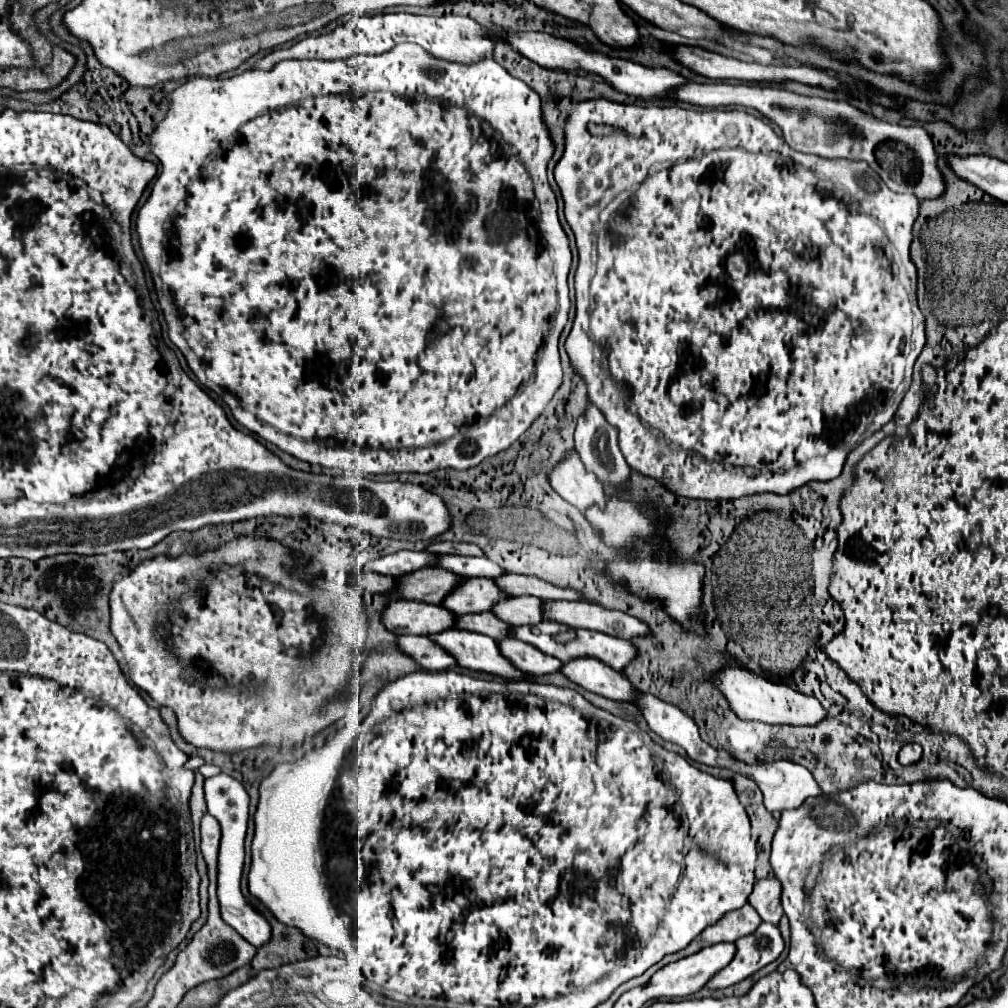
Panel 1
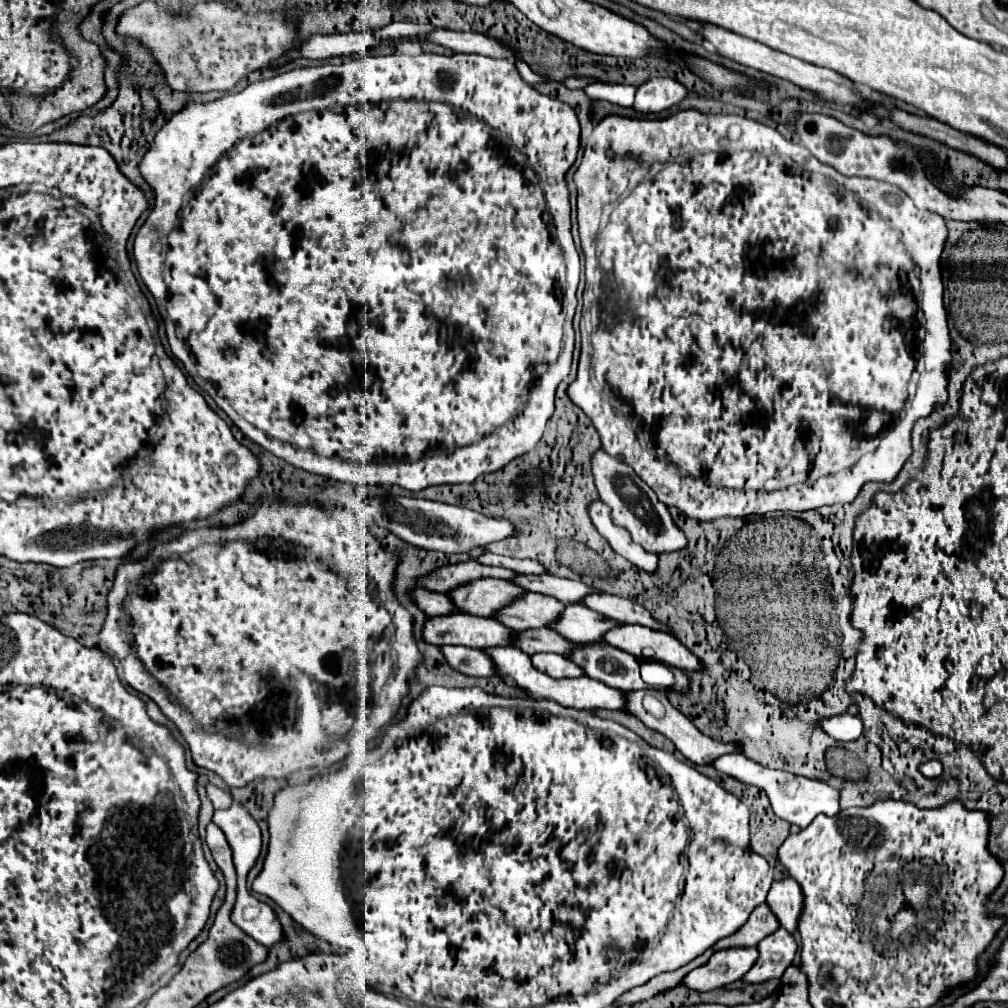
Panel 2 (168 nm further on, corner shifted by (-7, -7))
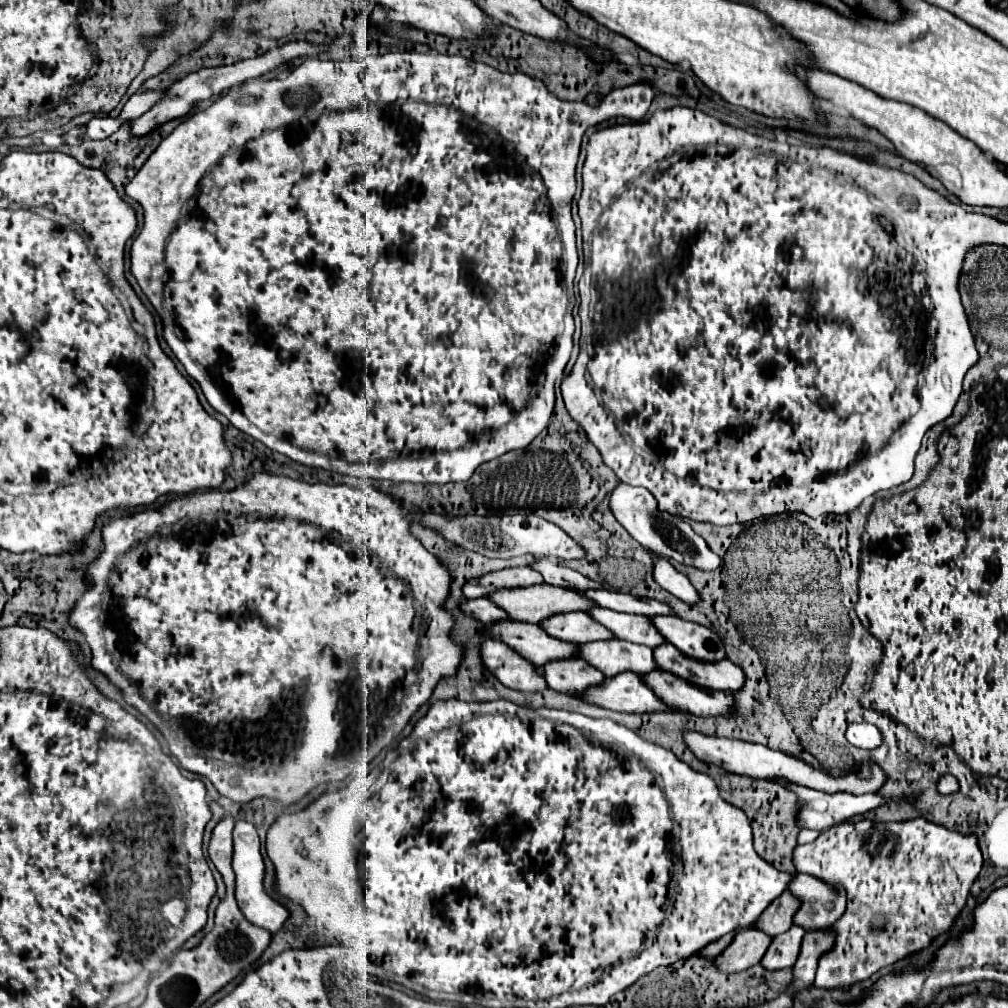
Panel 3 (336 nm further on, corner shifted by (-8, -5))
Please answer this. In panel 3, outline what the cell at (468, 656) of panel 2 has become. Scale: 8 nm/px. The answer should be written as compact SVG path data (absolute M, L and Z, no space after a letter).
M494 639L482 641L480 657L484 667L510 689L520 689L520 691L546 689L544 675L534 665L530 665L530 661L514 653L502 641L494 641Z

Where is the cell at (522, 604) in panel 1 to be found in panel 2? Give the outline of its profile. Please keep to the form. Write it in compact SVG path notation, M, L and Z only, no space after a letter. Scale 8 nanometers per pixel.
M571 605L565 607L559 621L551 625L551 629L559 631L567 639L575 643L601 643L605 639L605 633L613 627L619 627L621 621L605 619L605 615L583 607L583 605Z

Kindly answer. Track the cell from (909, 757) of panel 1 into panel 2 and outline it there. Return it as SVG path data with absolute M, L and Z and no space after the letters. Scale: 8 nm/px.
M927 761L927 763L921 765L921 773L925 777L929 777L929 779L935 779L935 777L939 777L943 773L943 765L939 761Z

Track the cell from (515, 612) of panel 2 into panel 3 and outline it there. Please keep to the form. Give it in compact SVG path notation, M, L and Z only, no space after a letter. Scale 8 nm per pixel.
M570 611L570 613L556 613L538 623L550 637L558 637L560 641L570 643L586 643L598 639L612 639L614 635L598 625L594 619L588 617L584 611Z

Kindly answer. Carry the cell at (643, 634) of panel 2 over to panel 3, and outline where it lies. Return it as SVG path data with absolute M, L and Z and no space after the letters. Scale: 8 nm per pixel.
M662 643L652 649L654 661L658 667L682 677L684 681L690 681L694 685L706 687L706 689L718 689L718 691L738 691L744 683L744 673L738 669L738 665L730 663L728 659L722 661L698 661L694 657L688 657L680 653L674 645Z

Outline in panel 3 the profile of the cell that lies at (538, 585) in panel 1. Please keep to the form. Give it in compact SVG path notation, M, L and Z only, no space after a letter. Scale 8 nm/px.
M654 615L650 621L668 643L688 657L702 661L720 661L726 657L722 639L708 627L684 621L676 615Z

